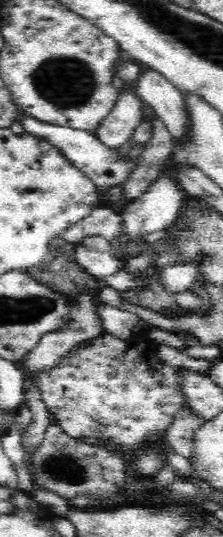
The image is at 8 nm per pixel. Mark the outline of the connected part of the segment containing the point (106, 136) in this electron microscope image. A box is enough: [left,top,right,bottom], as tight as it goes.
[95,88,143,148]

